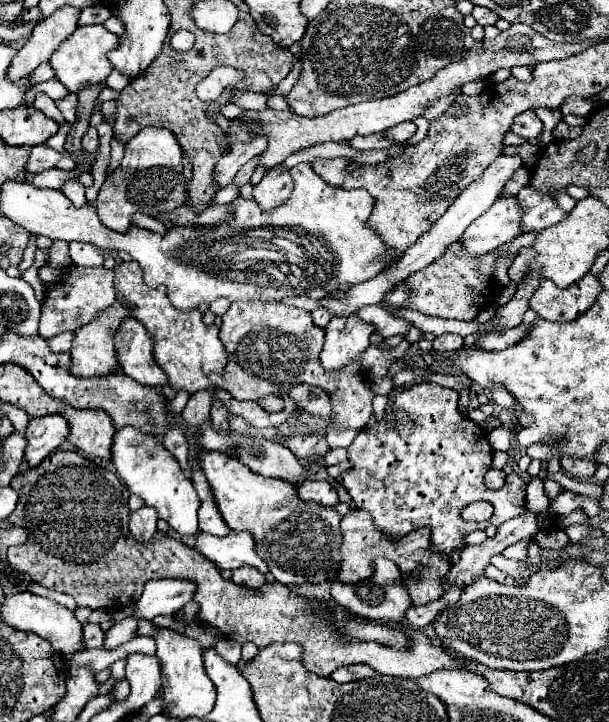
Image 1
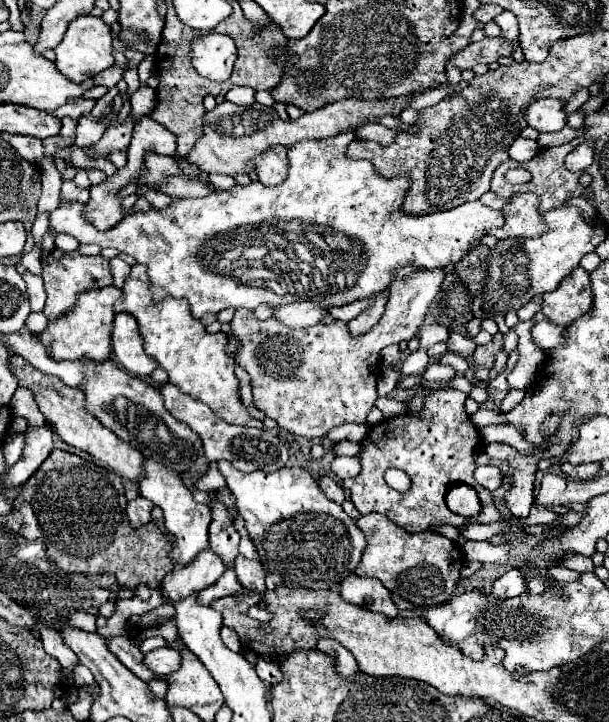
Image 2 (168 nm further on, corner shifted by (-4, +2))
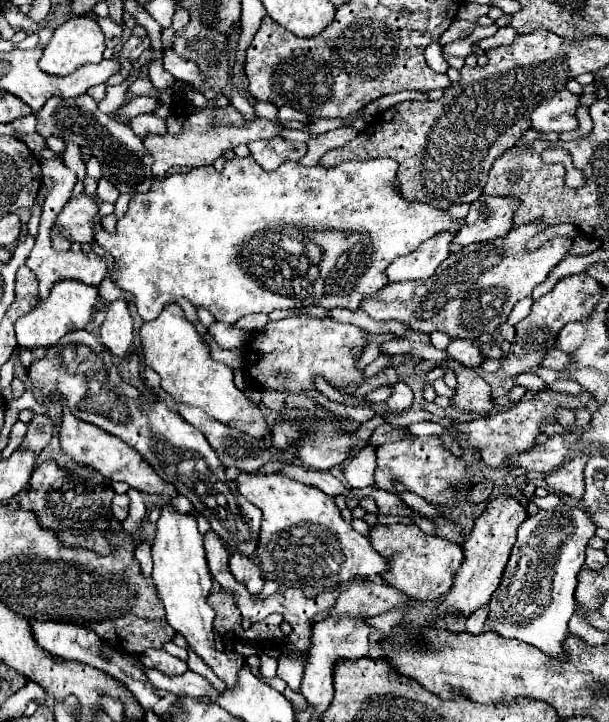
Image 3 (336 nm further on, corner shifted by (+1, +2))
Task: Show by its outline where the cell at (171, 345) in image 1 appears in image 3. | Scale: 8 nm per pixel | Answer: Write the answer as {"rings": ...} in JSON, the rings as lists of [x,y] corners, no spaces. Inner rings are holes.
{"rings":[[[170,304],[154,322],[146,322],[140,330],[144,364],[158,372],[162,380],[162,390],[168,392],[176,402],[186,406],[202,408],[210,418],[250,434],[254,438],[264,438],[268,424],[262,410],[248,400],[248,396],[234,386],[232,368],[214,362],[210,358],[208,346],[200,340],[192,322],[184,318],[180,306]]]}

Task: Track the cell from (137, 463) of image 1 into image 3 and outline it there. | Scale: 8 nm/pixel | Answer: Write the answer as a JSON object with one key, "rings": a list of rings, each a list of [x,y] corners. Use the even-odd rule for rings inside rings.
{"rings":[[[166,504],[160,510],[160,520],[156,522],[158,532],[152,546],[152,560],[154,560],[154,572],[152,580],[160,592],[160,600],[166,608],[166,622],[186,638],[188,646],[204,658],[204,662],[222,678],[228,688],[236,684],[236,674],[244,666],[244,656],[238,652],[216,652],[214,648],[214,610],[208,606],[206,598],[210,594],[212,576],[206,564],[204,554],[204,538],[198,532],[196,518],[190,514],[176,512],[170,504]]]}

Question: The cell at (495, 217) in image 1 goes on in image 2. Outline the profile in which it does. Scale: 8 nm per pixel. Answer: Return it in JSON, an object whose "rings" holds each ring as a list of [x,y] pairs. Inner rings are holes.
{"rings":[[[353,132],[347,134],[339,134],[337,138],[327,138],[321,142],[299,142],[299,150],[289,150],[289,174],[287,180],[279,186],[273,188],[265,188],[261,182],[251,182],[249,186],[239,186],[235,184],[229,190],[219,190],[213,192],[205,198],[185,198],[185,200],[175,200],[169,208],[163,210],[151,210],[151,212],[137,212],[131,216],[125,216],[117,226],[113,226],[109,232],[99,232],[83,214],[85,214],[85,204],[77,202],[77,200],[63,200],[53,212],[49,212],[49,226],[51,230],[55,230],[57,234],[69,234],[73,238],[77,238],[79,242],[85,244],[99,244],[101,248],[117,248],[119,252],[131,254],[139,264],[149,266],[149,280],[151,280],[151,292],[153,292],[153,300],[159,302],[161,298],[165,298],[167,294],[171,294],[173,298],[185,298],[191,306],[191,314],[195,318],[201,318],[207,312],[221,312],[223,308],[249,308],[255,310],[259,304],[271,304],[271,306],[281,306],[281,304],[289,304],[289,302],[321,302],[327,306],[343,306],[349,304],[353,300],[363,300],[371,294],[379,294],[385,290],[385,286],[389,286],[391,282],[391,274],[397,266],[403,264],[415,264],[419,268],[445,268],[447,264],[457,264],[461,258],[465,258],[473,248],[481,246],[481,238],[497,228],[503,226],[505,216],[501,214],[501,210],[493,210],[489,206],[485,206],[481,200],[475,202],[465,202],[453,210],[445,210],[445,212],[433,212],[427,216],[409,216],[409,214],[401,214],[401,202],[405,198],[405,192],[409,188],[409,182],[405,180],[407,176],[401,178],[383,178],[375,172],[373,164],[367,160],[349,160],[345,156],[345,150],[349,146],[349,142],[353,142]]]}

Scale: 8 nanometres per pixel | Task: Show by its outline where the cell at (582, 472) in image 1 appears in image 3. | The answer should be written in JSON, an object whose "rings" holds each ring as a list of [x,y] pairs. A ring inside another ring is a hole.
{"rings":[[[574,456],[572,460],[564,462],[562,466],[558,466],[554,472],[550,472],[544,480],[546,484],[564,496],[570,496],[574,500],[580,500],[580,496],[584,494],[584,464],[586,464],[588,456]]]}

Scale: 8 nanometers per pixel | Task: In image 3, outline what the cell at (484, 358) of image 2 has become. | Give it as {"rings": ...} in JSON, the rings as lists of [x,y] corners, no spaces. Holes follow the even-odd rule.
{"rings":[[[448,362],[452,370],[458,376],[458,386],[456,394],[452,398],[452,408],[464,410],[468,414],[478,414],[478,416],[488,416],[494,408],[492,396],[490,396],[490,386],[484,382],[484,378],[478,376],[476,370],[466,368],[458,362]]]}

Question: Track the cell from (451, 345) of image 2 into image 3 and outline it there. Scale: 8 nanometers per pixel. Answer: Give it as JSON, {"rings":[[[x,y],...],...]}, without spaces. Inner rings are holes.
{"rings":[[[452,340],[446,352],[452,360],[458,360],[470,368],[478,368],[484,362],[480,346],[474,344],[472,340]]]}

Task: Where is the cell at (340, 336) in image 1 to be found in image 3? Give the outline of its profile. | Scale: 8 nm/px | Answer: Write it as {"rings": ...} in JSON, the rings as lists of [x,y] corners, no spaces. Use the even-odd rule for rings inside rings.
{"rings":[[[536,222],[518,226],[504,238],[464,246],[460,252],[450,254],[426,280],[386,284],[378,294],[362,302],[362,310],[374,320],[398,320],[416,332],[432,334],[444,332],[454,338],[478,338],[480,334],[494,332],[508,320],[514,304],[532,294],[532,288],[542,284],[548,272],[566,258],[572,240],[566,236],[550,238],[538,250],[526,252],[526,242],[544,230],[548,224]]]}

